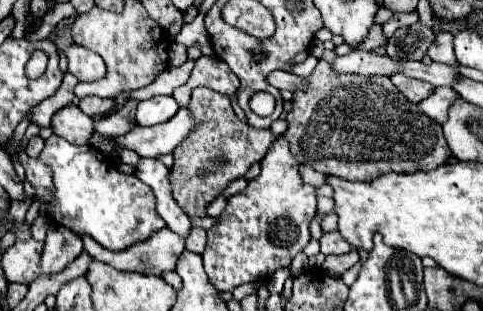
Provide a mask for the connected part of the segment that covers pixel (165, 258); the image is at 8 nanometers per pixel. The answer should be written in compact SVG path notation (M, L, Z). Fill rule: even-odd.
M163 228L163 230L155 232L147 242L135 244L133 248L127 248L121 252L111 252L111 250L101 248L101 244L97 244L91 236L81 236L81 240L83 240L85 252L89 252L89 256L93 256L93 260L101 260L101 262L105 262L117 270L131 270L131 272L139 272L145 276L161 276L163 272L175 270L177 258L185 250L185 240L181 236L177 236L175 232L171 232L169 228Z

